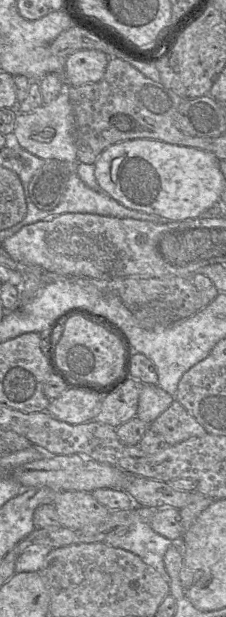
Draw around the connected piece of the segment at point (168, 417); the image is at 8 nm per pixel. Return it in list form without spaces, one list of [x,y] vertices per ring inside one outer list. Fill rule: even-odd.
[[[176,399],[149,424],[149,429],[160,434],[169,445],[207,433],[204,427]]]

